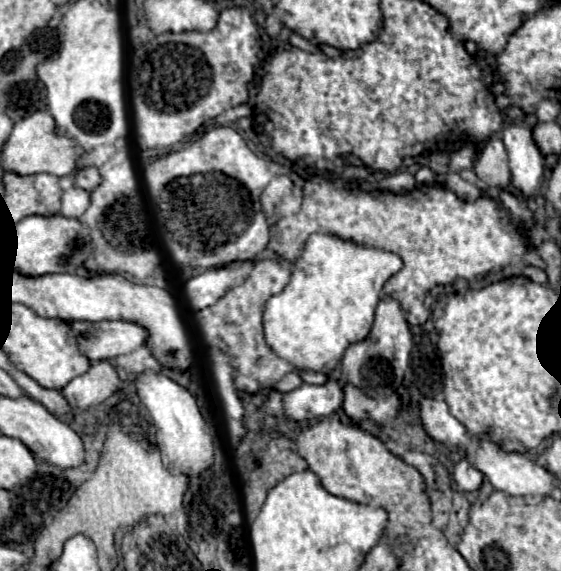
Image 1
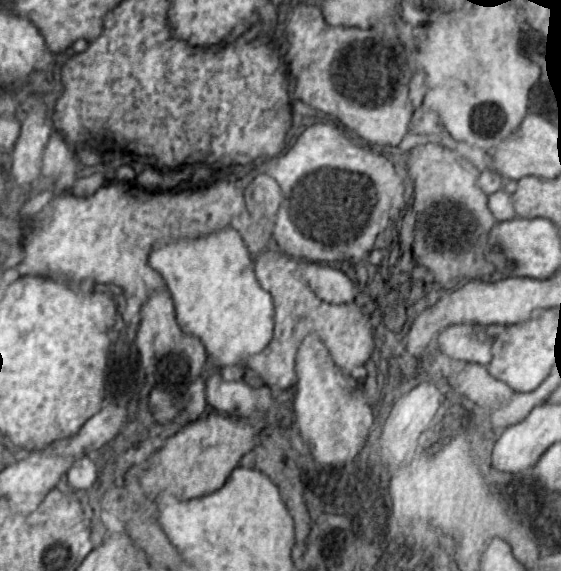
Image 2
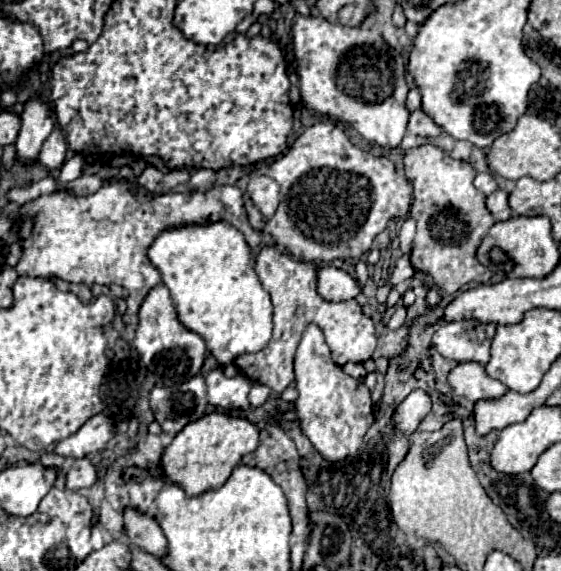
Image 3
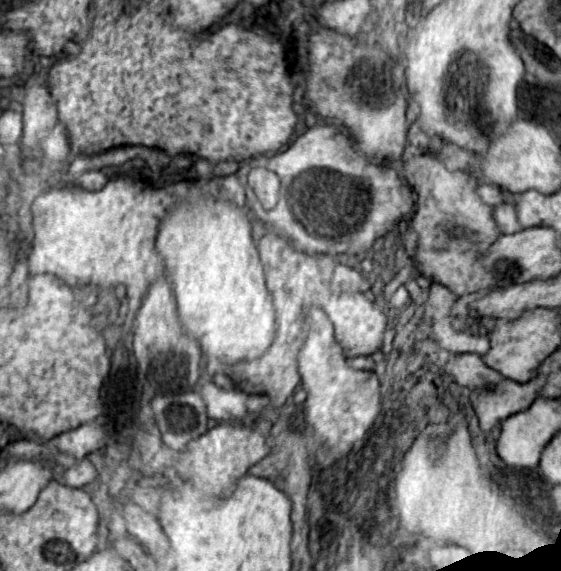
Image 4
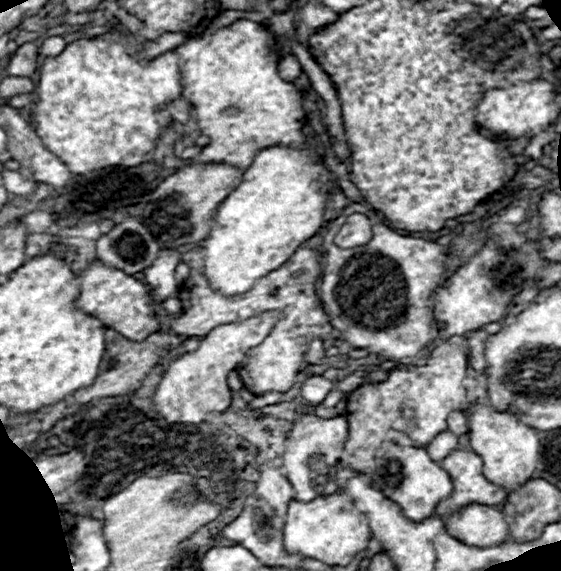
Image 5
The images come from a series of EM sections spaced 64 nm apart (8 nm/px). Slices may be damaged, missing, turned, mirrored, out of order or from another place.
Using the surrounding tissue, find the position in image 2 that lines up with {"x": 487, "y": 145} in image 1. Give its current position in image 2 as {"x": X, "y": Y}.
{"x": 64, "y": 143}

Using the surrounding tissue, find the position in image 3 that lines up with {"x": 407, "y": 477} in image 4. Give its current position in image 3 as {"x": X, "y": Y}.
{"x": 403, "y": 486}

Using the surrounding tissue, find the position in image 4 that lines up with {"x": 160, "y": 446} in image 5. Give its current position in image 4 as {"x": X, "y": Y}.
{"x": 378, "y": 454}

